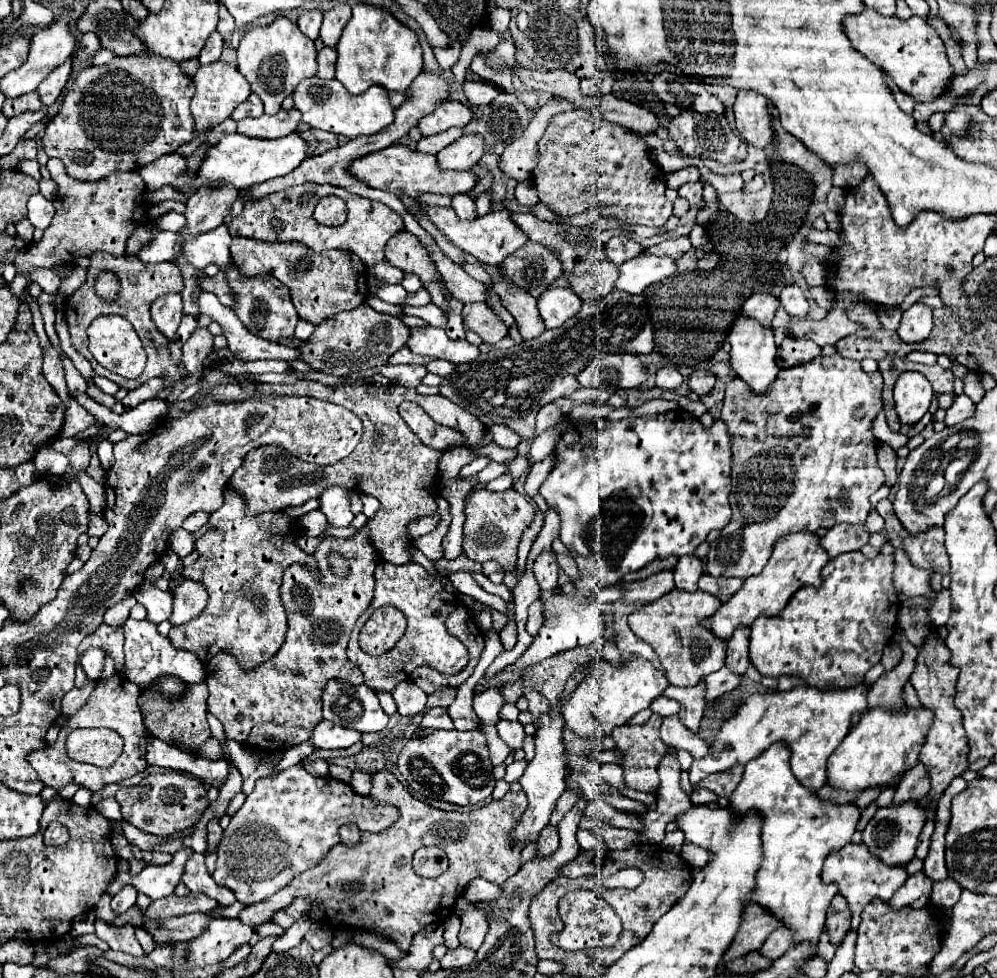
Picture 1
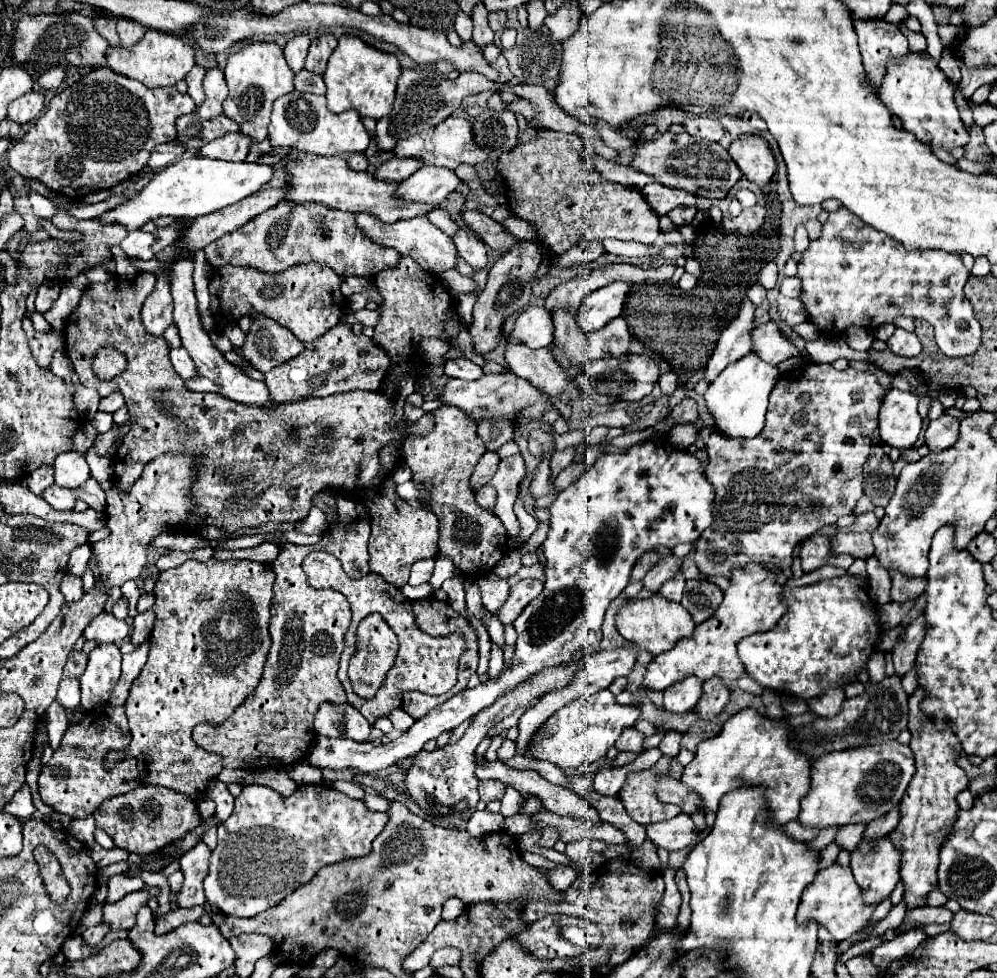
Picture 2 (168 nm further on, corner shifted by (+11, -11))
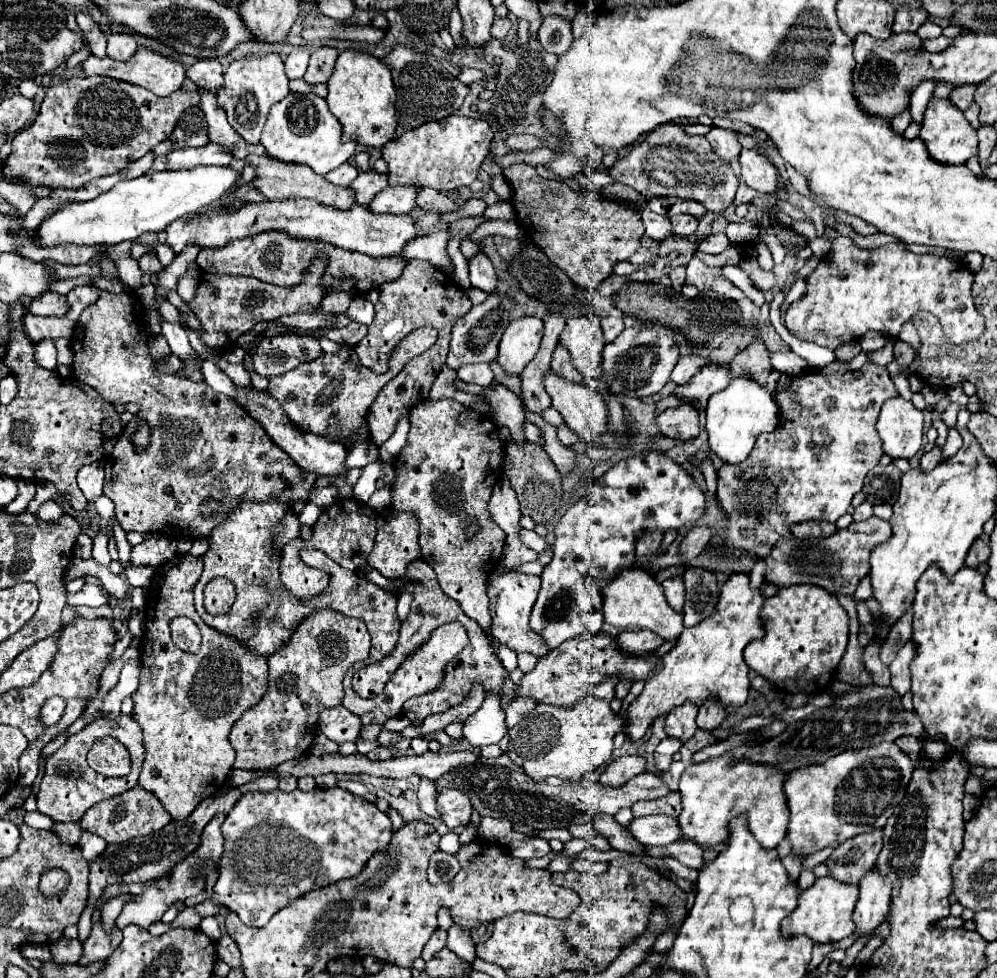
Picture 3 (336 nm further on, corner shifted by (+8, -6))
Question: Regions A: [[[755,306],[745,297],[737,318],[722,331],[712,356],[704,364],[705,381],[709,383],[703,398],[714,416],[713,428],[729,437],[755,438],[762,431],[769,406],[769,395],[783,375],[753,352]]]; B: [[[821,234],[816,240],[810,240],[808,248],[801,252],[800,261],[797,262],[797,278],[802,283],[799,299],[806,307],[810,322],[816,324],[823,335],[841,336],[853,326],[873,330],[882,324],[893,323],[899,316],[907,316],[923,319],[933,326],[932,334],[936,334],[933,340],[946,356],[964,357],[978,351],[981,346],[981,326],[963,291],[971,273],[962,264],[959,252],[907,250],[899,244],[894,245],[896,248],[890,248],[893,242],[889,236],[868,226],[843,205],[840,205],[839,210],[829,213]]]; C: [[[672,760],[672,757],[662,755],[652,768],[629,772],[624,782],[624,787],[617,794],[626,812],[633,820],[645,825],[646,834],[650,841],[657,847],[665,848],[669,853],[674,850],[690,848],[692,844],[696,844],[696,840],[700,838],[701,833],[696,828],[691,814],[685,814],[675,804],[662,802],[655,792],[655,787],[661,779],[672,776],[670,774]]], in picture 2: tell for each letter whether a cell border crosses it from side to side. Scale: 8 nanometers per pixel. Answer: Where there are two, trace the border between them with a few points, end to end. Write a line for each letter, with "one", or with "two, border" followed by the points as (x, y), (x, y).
A: two, border (752, 351), (730, 362), (709, 383)
B: one
C: two, border (682, 812), (667, 819), (645, 825)

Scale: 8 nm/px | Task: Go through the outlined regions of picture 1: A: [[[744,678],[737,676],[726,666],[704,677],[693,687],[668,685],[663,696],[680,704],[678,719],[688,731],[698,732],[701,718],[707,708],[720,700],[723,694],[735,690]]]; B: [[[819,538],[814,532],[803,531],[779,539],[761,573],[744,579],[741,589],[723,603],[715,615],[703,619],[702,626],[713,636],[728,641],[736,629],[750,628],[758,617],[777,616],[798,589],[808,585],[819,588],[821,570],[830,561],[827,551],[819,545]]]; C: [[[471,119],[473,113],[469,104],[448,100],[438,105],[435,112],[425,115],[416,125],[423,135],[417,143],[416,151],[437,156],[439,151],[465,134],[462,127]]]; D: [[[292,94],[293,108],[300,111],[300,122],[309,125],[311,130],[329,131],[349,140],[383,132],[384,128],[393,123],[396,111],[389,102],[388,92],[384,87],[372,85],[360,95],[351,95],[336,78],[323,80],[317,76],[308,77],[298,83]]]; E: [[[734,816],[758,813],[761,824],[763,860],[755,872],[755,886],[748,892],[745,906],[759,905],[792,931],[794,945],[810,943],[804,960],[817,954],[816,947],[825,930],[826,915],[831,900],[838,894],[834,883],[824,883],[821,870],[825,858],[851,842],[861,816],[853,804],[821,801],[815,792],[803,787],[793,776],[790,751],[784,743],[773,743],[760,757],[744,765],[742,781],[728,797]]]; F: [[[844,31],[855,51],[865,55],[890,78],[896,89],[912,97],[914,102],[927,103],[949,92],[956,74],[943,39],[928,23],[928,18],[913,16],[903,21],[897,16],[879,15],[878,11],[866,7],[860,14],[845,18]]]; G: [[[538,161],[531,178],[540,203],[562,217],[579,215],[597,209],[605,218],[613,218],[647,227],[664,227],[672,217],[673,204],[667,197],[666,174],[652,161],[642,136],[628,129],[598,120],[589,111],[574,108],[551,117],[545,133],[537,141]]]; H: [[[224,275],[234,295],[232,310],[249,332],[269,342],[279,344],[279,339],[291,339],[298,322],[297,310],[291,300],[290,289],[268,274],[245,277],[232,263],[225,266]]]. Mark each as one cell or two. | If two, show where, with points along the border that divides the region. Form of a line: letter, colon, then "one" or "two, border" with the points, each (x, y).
A: two, border (704, 680), (705, 693), (703, 698), (707, 707)
B: one
C: two, border (461, 128), (453, 126), (447, 130), (423, 137)
D: one
E: one
F: one
G: one
H: one

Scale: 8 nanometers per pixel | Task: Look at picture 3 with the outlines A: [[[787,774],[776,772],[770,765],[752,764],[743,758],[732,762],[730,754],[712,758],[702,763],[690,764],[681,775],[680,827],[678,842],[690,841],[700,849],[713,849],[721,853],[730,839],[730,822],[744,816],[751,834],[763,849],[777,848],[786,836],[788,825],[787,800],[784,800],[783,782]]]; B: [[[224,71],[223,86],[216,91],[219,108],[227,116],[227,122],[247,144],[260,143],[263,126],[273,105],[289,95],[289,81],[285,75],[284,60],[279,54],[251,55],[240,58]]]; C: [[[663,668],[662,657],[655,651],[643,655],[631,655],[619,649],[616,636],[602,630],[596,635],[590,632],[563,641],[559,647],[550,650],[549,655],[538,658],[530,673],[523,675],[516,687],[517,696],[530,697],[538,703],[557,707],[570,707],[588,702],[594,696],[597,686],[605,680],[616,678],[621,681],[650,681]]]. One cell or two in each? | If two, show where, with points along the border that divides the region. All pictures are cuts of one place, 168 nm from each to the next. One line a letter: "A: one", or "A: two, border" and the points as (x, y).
A: one
B: one
C: one

